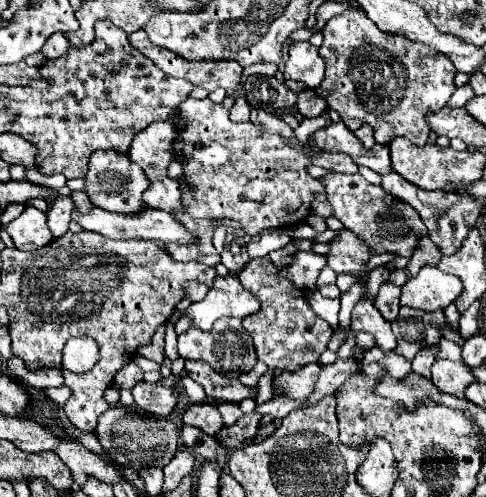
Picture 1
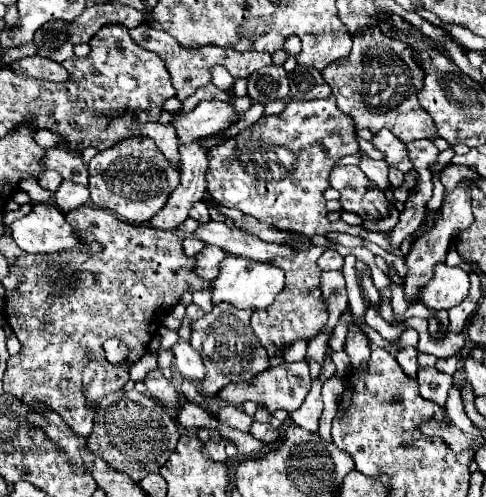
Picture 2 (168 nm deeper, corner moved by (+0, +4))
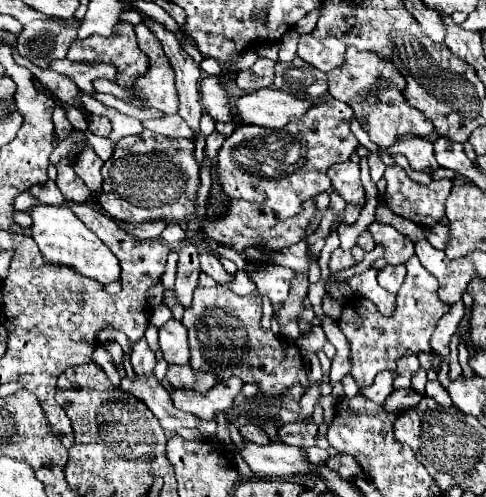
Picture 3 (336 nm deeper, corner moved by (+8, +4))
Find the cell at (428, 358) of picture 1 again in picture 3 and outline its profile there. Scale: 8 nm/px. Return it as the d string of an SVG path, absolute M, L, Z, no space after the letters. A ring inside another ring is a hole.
M404 389L404 391L394 391L386 401L384 401L384 411L388 413L402 413L404 409L410 409L416 401L420 401L422 395L418 395L414 389Z

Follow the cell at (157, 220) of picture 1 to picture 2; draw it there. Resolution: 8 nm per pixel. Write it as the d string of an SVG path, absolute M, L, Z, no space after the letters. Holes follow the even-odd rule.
M208 221L204 225L198 225L198 229L194 231L194 237L204 241L206 245L220 247L228 255L246 257L246 259L254 259L254 261L270 261L270 257L292 253L292 249L288 249L284 245L266 243L238 227L230 229L228 225L218 223L218 221Z

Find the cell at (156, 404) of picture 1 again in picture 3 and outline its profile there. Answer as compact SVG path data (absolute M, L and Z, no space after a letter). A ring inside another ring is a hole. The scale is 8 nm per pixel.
M144 337L134 345L130 361L132 361L132 367L136 369L136 373L140 373L140 375L150 375L154 371L156 357L154 357L154 351L148 347Z

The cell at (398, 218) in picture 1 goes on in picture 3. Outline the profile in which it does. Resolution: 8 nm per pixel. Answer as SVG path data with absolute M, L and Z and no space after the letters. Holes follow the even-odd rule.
M344 161L340 165L332 165L328 169L328 177L332 179L332 187L346 199L346 203L364 203L366 191L360 181L360 165L352 161Z

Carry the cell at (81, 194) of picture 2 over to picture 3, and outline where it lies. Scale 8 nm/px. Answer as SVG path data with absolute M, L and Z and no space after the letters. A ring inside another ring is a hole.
M86 141L76 143L76 145L68 151L68 155L64 155L64 157L60 159L60 163L56 165L56 169L58 169L56 185L58 185L58 189L62 191L64 199L66 199L66 201L72 201L72 203L84 203L84 201L88 201L88 197L92 195L92 191L84 185L84 181L76 175L76 171L74 171L72 165L70 165L70 161L76 161L78 155L84 151L84 145L86 145Z

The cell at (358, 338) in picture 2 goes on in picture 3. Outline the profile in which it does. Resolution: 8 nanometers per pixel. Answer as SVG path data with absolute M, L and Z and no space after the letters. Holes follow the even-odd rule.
M418 259L406 261L406 281L398 291L396 309L390 317L384 317L376 306L364 297L348 297L340 315L340 329L350 343L352 353L352 377L358 387L372 385L374 377L382 371L394 371L396 359L404 355L418 355L430 351L430 335L442 315L448 313L450 305L438 299L438 281L420 265Z

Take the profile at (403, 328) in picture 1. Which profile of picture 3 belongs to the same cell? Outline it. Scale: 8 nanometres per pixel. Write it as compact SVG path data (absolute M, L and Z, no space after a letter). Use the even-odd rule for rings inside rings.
M394 373L380 375L380 377L376 377L376 381L369 387L362 387L360 395L366 397L366 399L370 399L370 401L376 401L380 405L380 401L385 401L388 395L394 391L392 381L394 381Z

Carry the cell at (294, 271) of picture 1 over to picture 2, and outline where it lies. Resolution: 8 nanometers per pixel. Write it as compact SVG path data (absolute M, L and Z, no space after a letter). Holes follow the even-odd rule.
M324 251L320 257L318 257L318 267L322 269L322 271L330 271L330 269L336 269L336 271L340 271L342 269L342 263L344 263L344 259L336 253L336 251Z

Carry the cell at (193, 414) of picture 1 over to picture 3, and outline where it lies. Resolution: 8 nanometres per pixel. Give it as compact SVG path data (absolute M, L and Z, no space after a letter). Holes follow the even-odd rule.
M248 423L242 427L242 437L246 441L252 441L252 443L258 443L258 445L268 445L272 443L272 439L268 437L268 433L264 431L262 425L254 425L254 423Z

